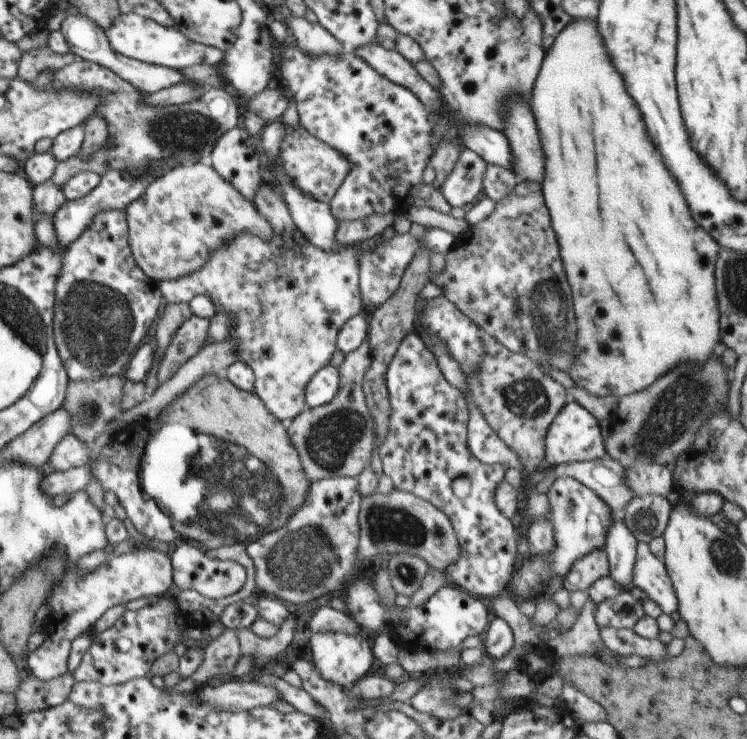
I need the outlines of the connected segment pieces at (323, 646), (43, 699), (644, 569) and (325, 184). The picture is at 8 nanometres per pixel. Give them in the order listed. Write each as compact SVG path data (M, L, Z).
M319 632L311 637L312 660L321 677L332 684L349 689L371 669L376 669L376 658L371 649L371 639L365 634L349 635L346 633Z
M70 670L59 677L43 681L30 674L25 675L14 692L17 699L18 711L29 713L41 711L68 700L73 686L76 684L74 675Z
M637 543L633 585L640 587L666 614L677 610L677 598L665 564L652 554L648 543Z
M301 123L296 128L284 124L279 160L287 178L296 188L307 197L326 204L332 200L334 193L340 188L351 169L350 161L341 155L339 150L333 149L329 144L308 133Z

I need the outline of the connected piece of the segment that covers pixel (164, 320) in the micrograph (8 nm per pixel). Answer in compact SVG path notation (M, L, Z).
M168 303L157 320L156 335L159 348L155 356L164 356L174 333L193 315L189 303Z

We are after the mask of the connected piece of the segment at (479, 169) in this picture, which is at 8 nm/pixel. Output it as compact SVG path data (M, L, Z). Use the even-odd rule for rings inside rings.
M470 149L462 150L451 175L443 184L444 198L453 207L467 209L473 205L482 196L483 176L487 165L476 152Z

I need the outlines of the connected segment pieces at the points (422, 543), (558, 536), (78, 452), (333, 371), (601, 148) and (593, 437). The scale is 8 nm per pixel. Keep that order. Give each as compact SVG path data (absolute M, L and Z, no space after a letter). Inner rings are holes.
M392 489L387 494L375 491L362 496L359 525L358 552L362 560L368 560L376 554L389 557L408 552L424 559L430 568L444 571L459 558L459 542L450 519L432 503L405 490Z
M572 477L556 478L546 496L550 507L549 519L554 531L554 548L548 554L530 553L523 560L520 568L511 574L509 584L505 586L502 595L536 600L538 592L546 587L553 577L565 579L571 566L578 559L605 546L609 527L615 516L610 505L603 498Z
M71 432L65 434L51 454L47 467L54 471L64 472L76 467L84 466L90 458L91 446L82 442Z
M334 365L321 368L310 379L305 388L307 408L316 408L328 404L340 388L340 373Z
M596 19L572 21L557 37L552 46L547 50L537 79L535 80L534 96L532 96L532 110L536 114L536 124L540 130L540 140L544 146L544 204L550 212L552 230L556 234L558 246L560 246L560 258L566 270L567 281L571 288L573 309L576 317L575 361L566 371L570 378L580 388L590 394L607 397L615 396L619 399L623 396L643 391L654 384L664 374L668 374L672 368L684 362L696 362L704 364L714 354L716 346L720 344L720 326L718 326L718 298L716 298L716 284L714 284L714 264L718 258L718 242L714 242L702 226L698 226L692 218L692 212L688 208L688 202L672 174L668 174L664 166L664 158L660 158L660 152L654 150L652 140L648 138L642 114L632 102L632 96L626 92L626 86L616 74L616 68L612 66L612 60L608 58L604 40L600 38L600 31Z
M569 399L547 430L544 461L548 466L578 461L595 461L607 452L597 418L578 402Z

